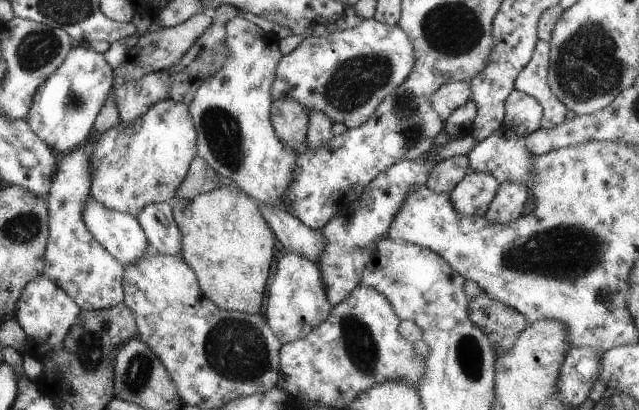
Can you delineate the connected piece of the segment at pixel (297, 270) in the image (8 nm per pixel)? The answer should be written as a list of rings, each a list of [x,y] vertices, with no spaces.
[[[285,250],[282,254],[279,256],[279,265],[277,265],[277,271],[269,289],[267,297],[269,303],[267,303],[265,319],[283,345],[302,339],[317,325],[321,325],[329,317],[332,306],[323,289],[318,263],[313,263],[309,261],[309,257],[303,257],[293,251]]]

